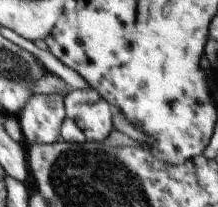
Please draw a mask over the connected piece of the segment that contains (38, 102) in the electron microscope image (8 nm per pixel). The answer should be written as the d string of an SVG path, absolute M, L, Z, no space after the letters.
M31 94L17 115L25 145L59 141L60 127L66 118L61 94Z

